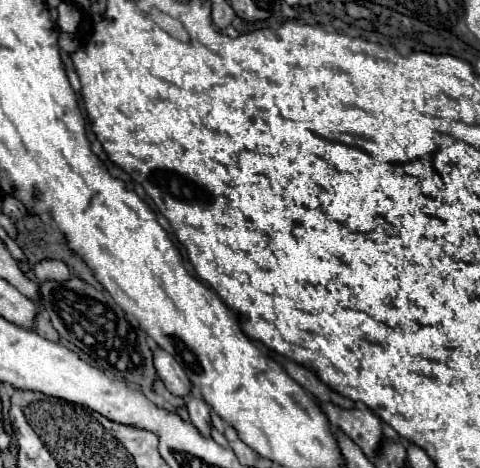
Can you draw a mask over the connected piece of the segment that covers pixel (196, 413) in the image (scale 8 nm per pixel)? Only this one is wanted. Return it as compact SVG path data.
M186 397L186 409L190 413L190 421L194 423L194 427L204 437L210 437L210 429L212 429L212 423L210 423L210 407L202 399Z

